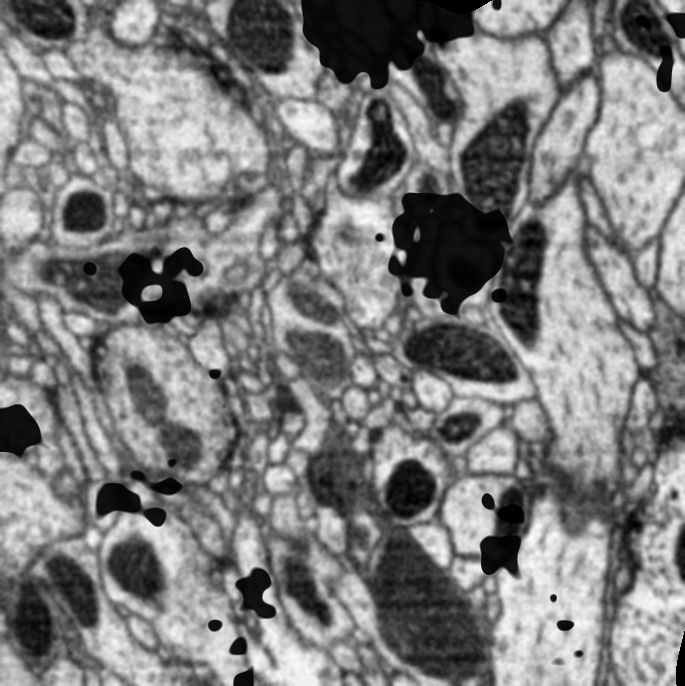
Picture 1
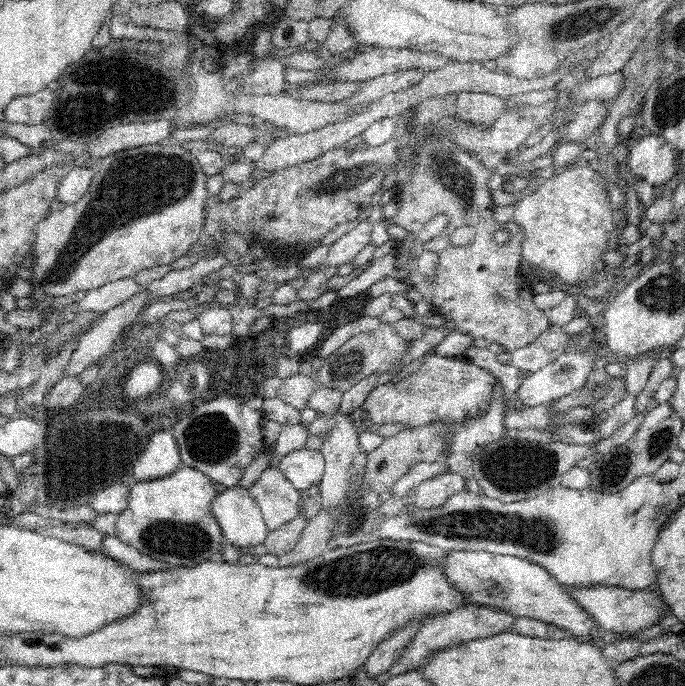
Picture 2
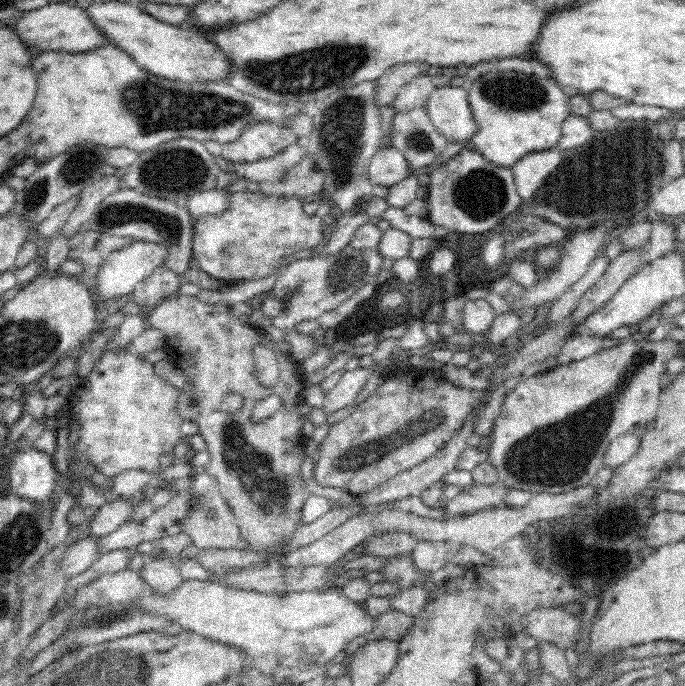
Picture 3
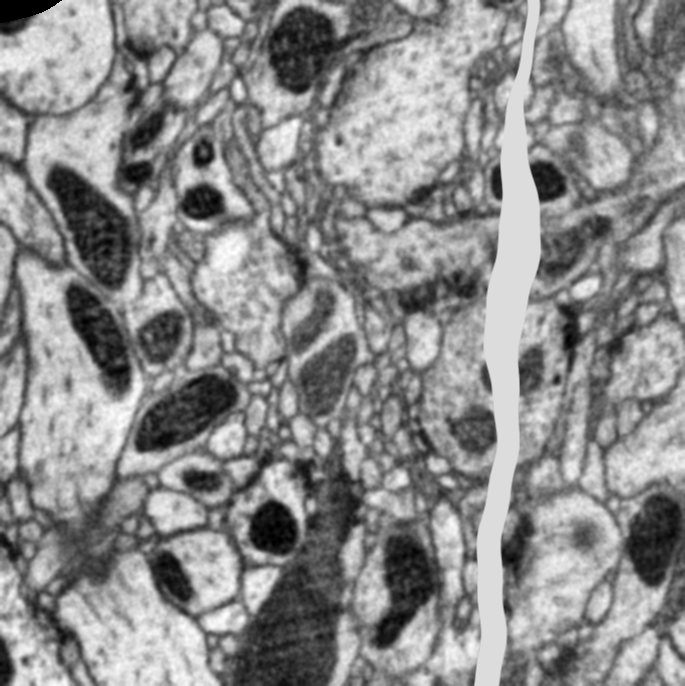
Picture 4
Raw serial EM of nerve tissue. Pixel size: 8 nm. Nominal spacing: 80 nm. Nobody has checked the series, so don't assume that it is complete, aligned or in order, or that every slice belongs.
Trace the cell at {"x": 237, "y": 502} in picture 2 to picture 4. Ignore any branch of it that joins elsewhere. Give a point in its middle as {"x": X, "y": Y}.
{"x": 171, "y": 512}

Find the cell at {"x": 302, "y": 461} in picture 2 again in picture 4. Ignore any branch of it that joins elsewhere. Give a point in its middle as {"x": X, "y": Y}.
{"x": 224, "y": 442}

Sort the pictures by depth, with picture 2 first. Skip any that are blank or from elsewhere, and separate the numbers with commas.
2, 3, 1, 4

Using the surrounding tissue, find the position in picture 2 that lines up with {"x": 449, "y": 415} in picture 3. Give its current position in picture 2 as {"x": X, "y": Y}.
{"x": 247, "y": 221}

